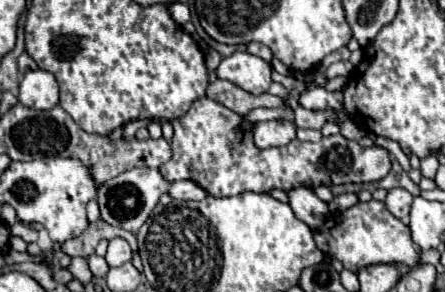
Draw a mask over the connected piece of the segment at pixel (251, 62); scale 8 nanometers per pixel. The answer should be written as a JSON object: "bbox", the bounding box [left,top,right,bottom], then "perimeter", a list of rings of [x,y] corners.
{"bbox":[217,52,271,94],"perimeter":[[[235,52],[217,68],[217,78],[229,80],[251,94],[263,94],[271,86],[271,66],[259,56],[249,52]]]}

